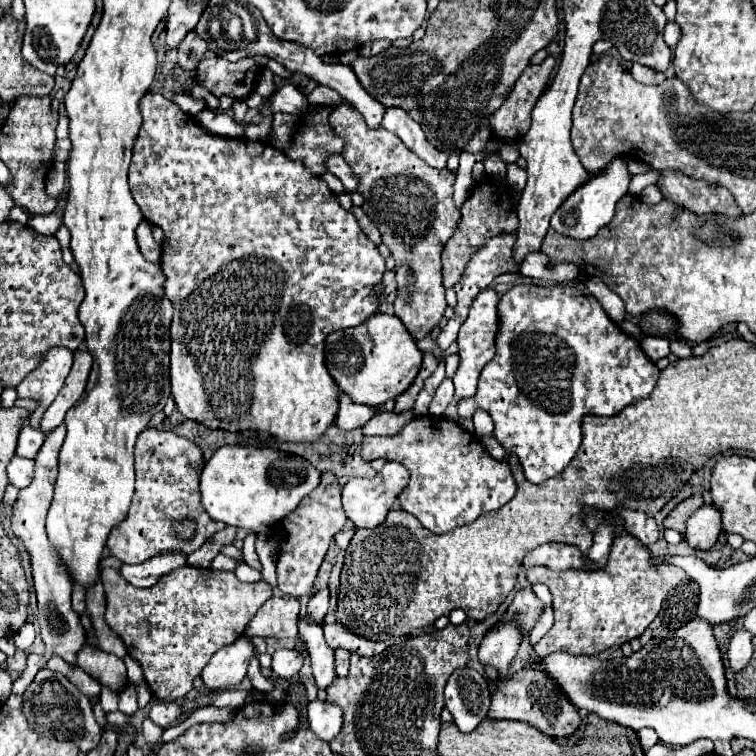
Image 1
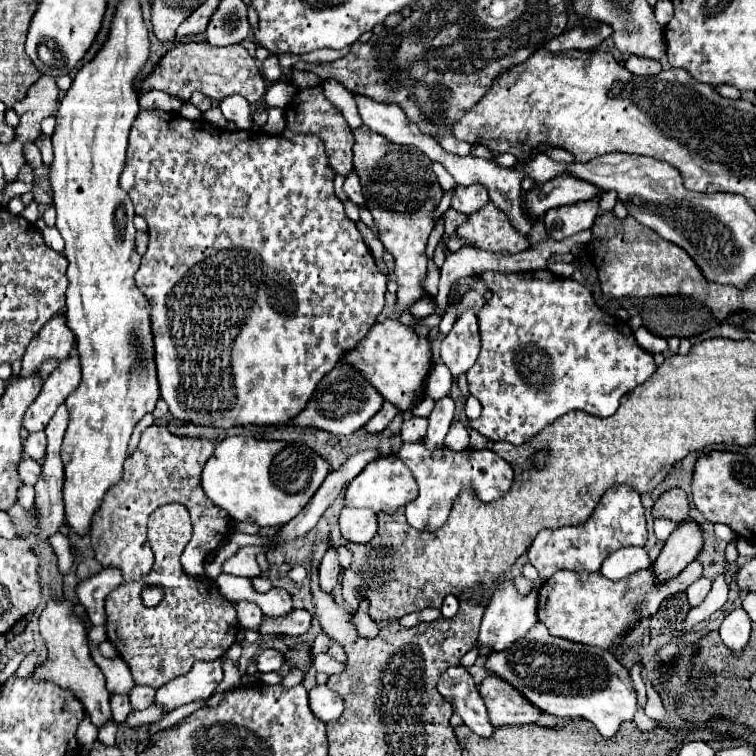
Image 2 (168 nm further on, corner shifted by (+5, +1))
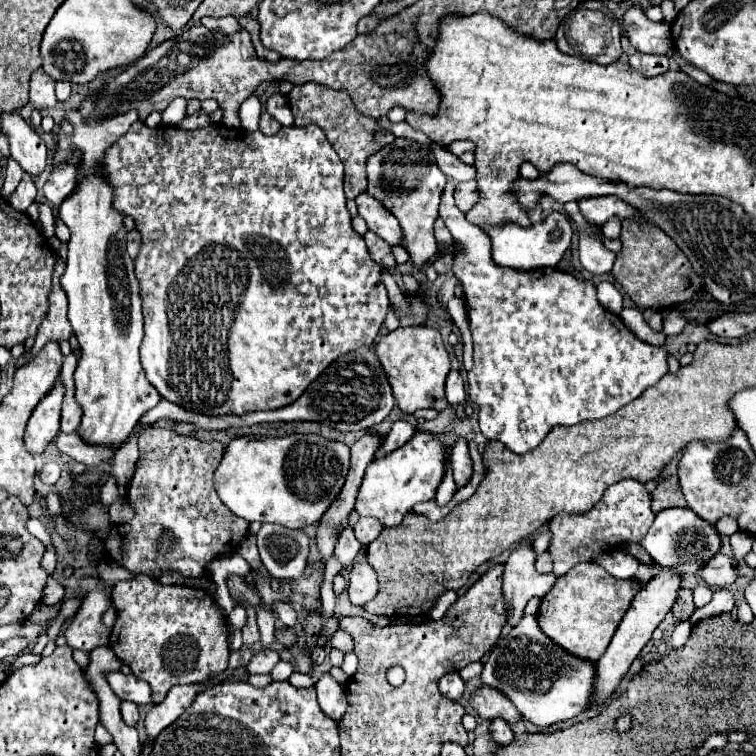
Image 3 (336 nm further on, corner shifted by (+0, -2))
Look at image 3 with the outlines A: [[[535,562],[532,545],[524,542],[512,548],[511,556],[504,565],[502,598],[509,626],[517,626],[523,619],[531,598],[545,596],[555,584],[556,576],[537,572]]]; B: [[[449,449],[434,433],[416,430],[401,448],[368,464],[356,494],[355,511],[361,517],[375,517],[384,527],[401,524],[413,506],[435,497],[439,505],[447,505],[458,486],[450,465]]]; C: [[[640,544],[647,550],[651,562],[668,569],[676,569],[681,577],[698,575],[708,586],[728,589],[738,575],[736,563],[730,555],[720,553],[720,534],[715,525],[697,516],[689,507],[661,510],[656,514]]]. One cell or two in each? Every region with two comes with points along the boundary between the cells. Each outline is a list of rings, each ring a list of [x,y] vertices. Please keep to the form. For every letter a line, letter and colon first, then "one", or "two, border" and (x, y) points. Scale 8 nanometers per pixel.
A: one
B: two, border (447, 454), (444, 460), (443, 476), (434, 496)
C: two, border (719, 553), (715, 553), (697, 571), (698, 574)

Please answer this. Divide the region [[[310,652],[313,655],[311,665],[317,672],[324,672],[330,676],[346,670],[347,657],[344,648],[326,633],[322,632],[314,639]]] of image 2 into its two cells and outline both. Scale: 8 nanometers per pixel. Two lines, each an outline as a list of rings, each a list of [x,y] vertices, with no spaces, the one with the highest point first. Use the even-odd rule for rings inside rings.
[[[323,632],[320,633],[316,639],[314,639],[314,643],[311,645],[310,652],[313,656],[327,654],[337,660],[347,660],[344,648],[341,647],[338,642],[334,641],[334,639],[328,637],[328,635]]]
[[[319,654],[313,656],[311,665],[315,667],[317,672],[324,672],[330,676],[343,673],[346,670],[347,662],[334,659],[334,657],[327,654]]]

